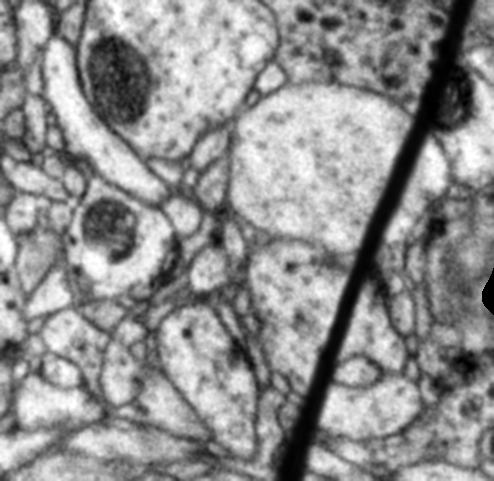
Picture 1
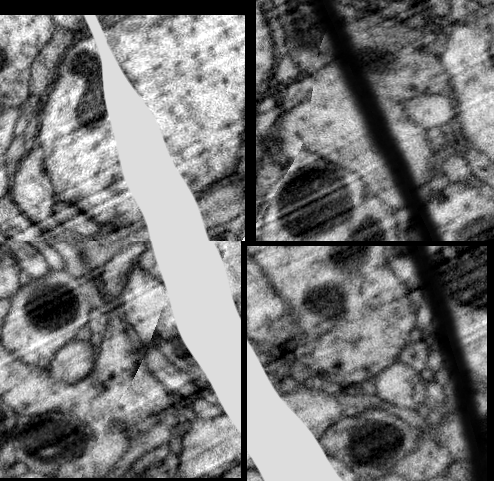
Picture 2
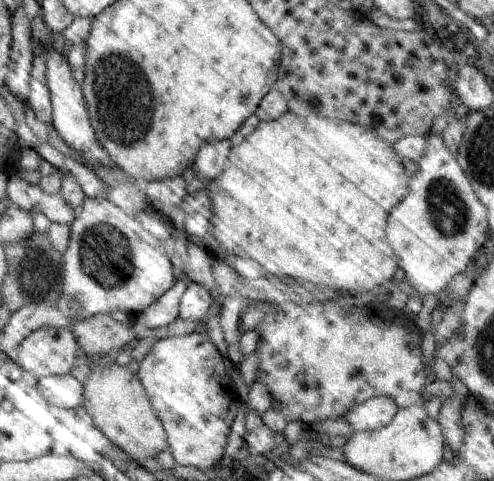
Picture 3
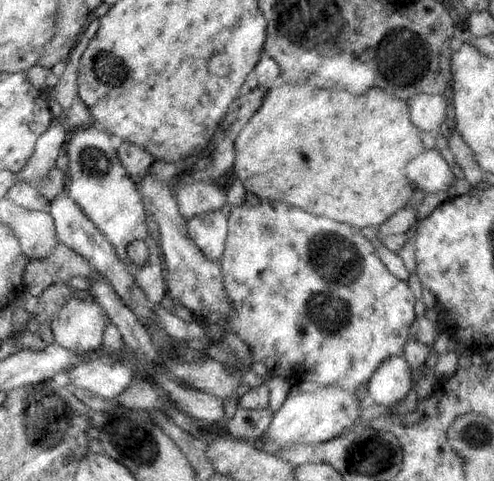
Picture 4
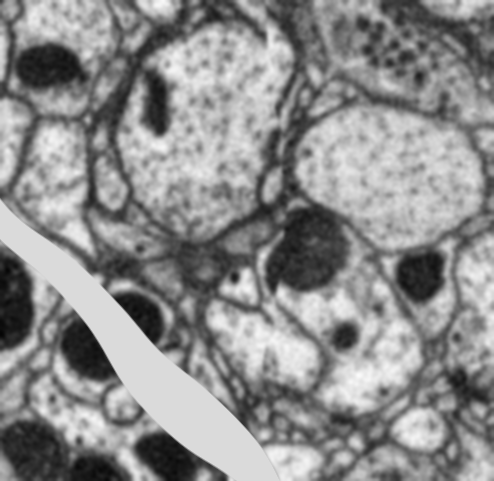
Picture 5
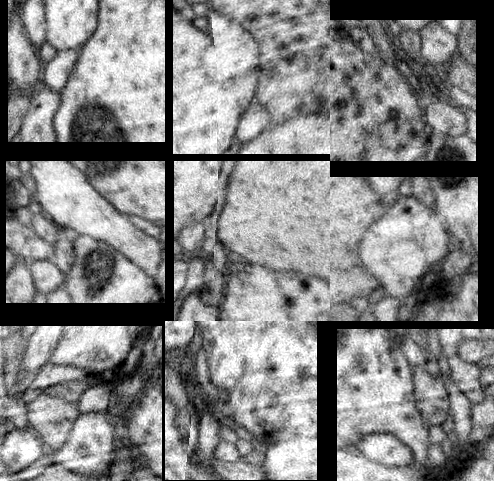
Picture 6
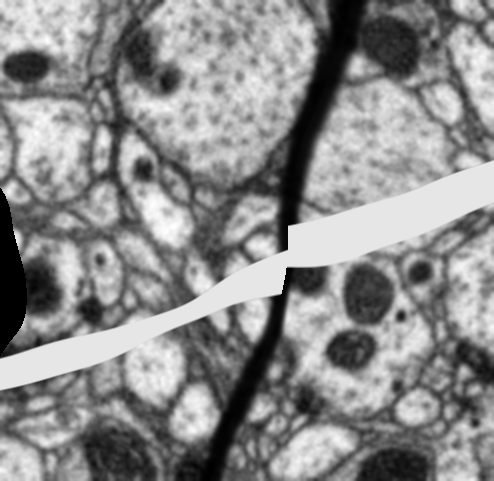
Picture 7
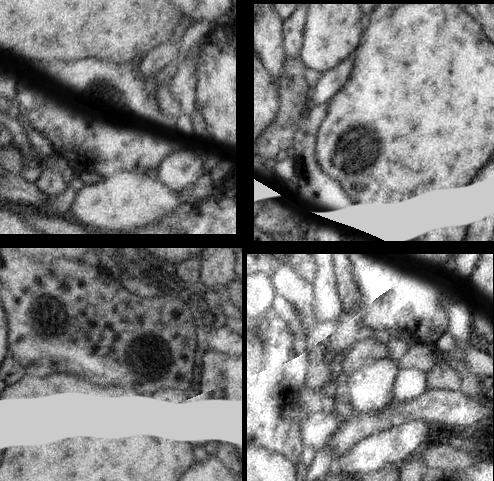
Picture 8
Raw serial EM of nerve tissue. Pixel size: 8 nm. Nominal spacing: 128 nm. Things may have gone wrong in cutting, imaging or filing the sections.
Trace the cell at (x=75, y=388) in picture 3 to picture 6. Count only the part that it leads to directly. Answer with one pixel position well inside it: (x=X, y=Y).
(x=22, y=449)

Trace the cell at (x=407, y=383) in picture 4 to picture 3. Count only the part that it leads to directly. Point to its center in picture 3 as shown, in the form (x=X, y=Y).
(x=375, y=414)

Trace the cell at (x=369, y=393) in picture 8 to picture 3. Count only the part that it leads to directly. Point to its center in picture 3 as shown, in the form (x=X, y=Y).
(x=49, y=352)

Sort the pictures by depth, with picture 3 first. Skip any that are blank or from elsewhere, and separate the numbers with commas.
3, 1, 6, 8, 4, 7, 2, 5

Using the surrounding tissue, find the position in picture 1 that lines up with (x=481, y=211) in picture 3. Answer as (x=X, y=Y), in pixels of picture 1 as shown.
(x=446, y=161)

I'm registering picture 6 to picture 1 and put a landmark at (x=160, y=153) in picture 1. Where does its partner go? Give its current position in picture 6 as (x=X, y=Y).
(x=145, y=212)

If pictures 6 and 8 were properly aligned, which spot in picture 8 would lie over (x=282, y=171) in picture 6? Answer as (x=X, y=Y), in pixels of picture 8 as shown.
(x=51, y=449)

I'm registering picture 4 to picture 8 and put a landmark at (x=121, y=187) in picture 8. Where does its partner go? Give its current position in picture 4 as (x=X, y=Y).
(x=329, y=395)

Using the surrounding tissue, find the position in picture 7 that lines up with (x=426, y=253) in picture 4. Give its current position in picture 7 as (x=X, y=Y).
(x=460, y=283)

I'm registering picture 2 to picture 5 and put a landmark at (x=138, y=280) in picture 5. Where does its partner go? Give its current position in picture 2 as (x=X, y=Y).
(x=60, y=261)

